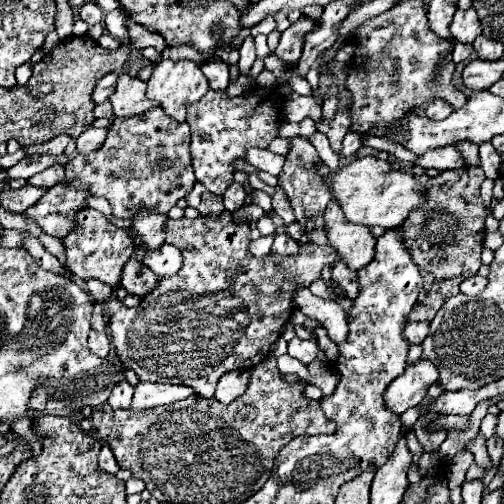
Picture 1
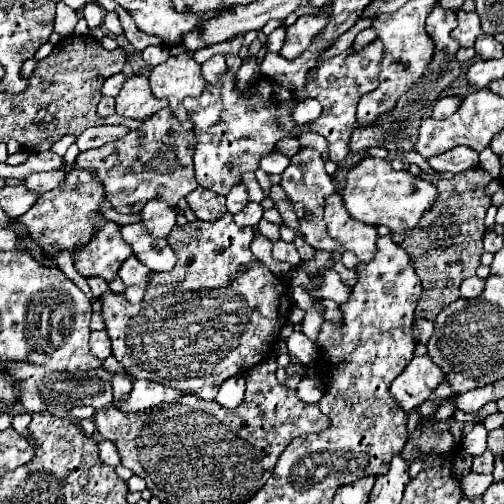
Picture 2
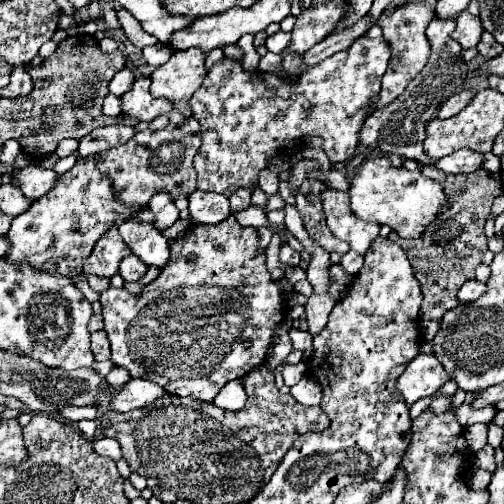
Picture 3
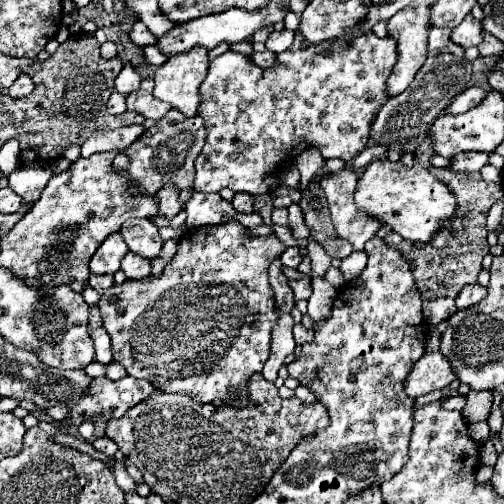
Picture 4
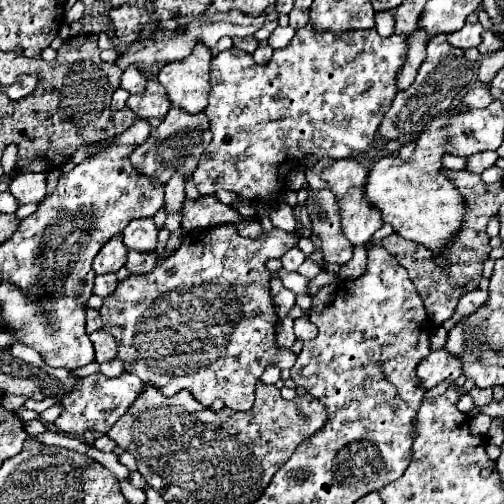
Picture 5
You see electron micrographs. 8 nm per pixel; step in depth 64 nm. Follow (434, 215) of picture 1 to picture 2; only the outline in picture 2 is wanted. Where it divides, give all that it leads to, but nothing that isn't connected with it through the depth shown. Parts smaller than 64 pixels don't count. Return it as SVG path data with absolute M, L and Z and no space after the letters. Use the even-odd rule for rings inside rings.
M472 168L462 174L420 174L424 180L436 184L438 200L424 214L420 226L412 232L394 234L394 242L400 244L410 260L412 266L422 282L422 298L416 308L416 318L434 320L442 308L456 302L460 284L476 274L480 266L480 256L484 252L482 238L486 234L484 216L490 208L490 196L486 194L486 186L492 182L492 176L482 168Z

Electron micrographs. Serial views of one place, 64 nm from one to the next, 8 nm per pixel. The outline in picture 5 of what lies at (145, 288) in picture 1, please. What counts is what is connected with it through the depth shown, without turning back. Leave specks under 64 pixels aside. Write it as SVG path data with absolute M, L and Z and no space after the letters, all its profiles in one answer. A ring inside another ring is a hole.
M128 252L126 268L132 274L148 274L156 264L156 252Z

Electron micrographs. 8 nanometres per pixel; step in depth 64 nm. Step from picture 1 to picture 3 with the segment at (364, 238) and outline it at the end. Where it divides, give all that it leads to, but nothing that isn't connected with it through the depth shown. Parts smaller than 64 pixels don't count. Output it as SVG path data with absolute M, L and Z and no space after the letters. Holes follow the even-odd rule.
M326 188L322 192L326 222L332 234L350 244L358 254L366 254L372 240L378 236L380 226L356 218L348 204L348 192Z

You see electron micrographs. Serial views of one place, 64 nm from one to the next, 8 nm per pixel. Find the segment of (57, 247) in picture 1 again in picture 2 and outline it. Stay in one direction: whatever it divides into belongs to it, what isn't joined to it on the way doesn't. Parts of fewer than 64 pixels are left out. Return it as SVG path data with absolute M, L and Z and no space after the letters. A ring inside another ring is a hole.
M64 250L64 252L58 252L58 256L56 256L56 264L58 264L58 268L90 298L90 300L94 300L94 294L92 294L92 290L88 288L88 282L86 282L86 278L84 276L80 276L80 272L76 272L76 268L74 268L74 262L72 262L72 256Z

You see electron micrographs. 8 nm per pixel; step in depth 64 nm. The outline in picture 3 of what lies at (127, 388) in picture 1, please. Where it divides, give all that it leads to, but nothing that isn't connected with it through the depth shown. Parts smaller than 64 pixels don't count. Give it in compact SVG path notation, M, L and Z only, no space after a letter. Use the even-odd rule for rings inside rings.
M114 366L112 370L110 370L110 374L106 376L106 380L110 382L110 384L114 384L114 386L122 386L124 382L128 382L128 372L124 372L120 366Z

